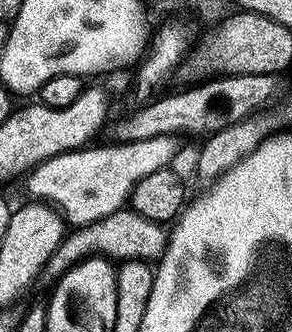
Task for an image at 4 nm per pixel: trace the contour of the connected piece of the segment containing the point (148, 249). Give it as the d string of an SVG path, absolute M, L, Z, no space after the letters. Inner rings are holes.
M122 208L111 212L103 220L95 220L86 226L70 229L65 239L55 248L44 273L50 274L53 280L60 280L70 268L78 262L94 256L104 256L109 260L128 260L135 258L140 262L156 263L169 246L170 231L155 220L147 220L147 216L139 216L132 208Z

